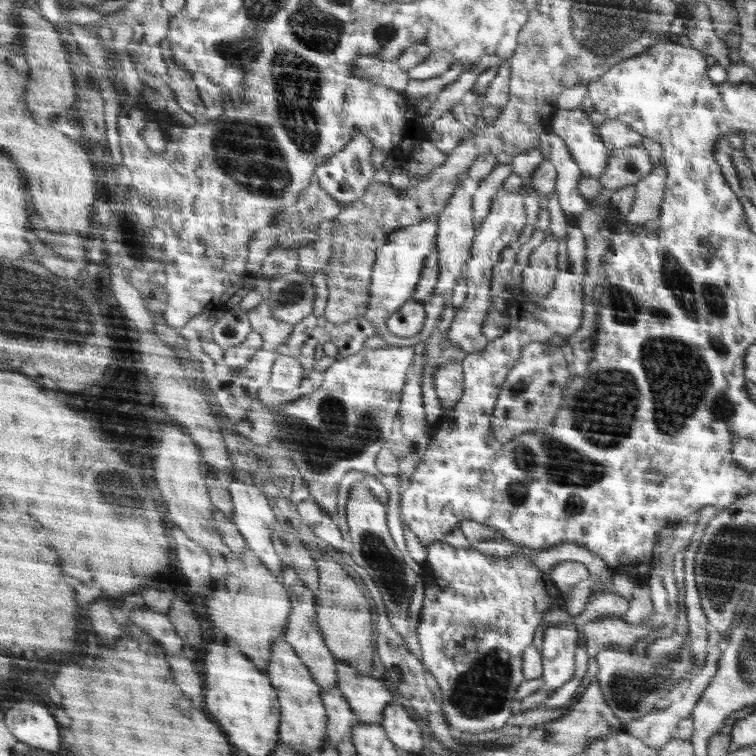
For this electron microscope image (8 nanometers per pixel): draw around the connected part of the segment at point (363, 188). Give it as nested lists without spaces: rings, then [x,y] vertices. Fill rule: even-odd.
[[[356,132],[353,135],[353,140],[348,145],[326,163],[318,166],[315,172],[315,181],[318,182],[322,190],[326,190],[332,198],[336,198],[338,202],[355,202],[368,191],[374,182],[374,168],[372,168],[372,152],[374,152],[373,141],[366,134]]]

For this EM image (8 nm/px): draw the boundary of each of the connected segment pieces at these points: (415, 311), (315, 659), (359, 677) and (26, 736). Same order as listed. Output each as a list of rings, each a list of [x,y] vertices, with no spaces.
[[[407,300],[396,312],[393,312],[386,321],[388,330],[396,336],[404,338],[418,334],[423,327],[426,312],[424,301]]]
[[[285,566],[281,572],[280,580],[284,583],[288,590],[290,600],[292,600],[293,614],[290,616],[287,631],[282,638],[288,644],[293,645],[293,649],[301,658],[305,665],[309,667],[314,680],[321,685],[322,689],[331,689],[336,686],[336,662],[334,662],[333,652],[328,650],[328,645],[325,643],[324,635],[321,632],[321,626],[317,620],[319,615],[316,612],[316,604],[314,604],[314,594],[304,588],[303,580],[298,578],[298,575],[292,568]]]
[[[338,662],[338,688],[359,716],[360,723],[380,723],[382,711],[392,702],[392,694],[371,674],[358,672],[348,664]]]
[[[36,700],[18,702],[8,714],[6,724],[22,742],[42,750],[60,750],[62,728],[56,716]]]

